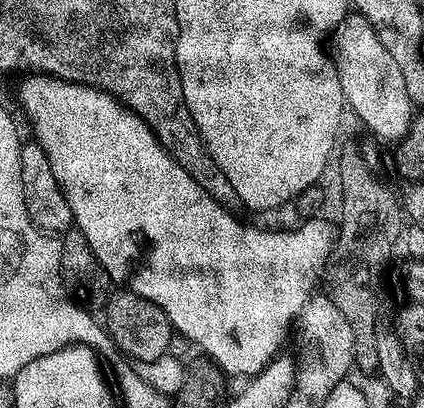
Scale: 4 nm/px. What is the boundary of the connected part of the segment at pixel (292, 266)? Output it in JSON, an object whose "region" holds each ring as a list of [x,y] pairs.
{"region":[[[26,75],[22,81],[22,86],[18,89],[18,101],[22,104],[22,109],[26,112],[26,117],[30,120],[30,125],[34,128],[32,133],[33,140],[37,141],[38,146],[42,148],[42,154],[48,159],[52,175],[56,183],[61,187],[64,199],[74,216],[74,228],[79,229],[87,239],[88,246],[96,255],[96,259],[103,265],[104,271],[110,277],[115,286],[125,287],[129,292],[140,295],[156,307],[160,307],[168,315],[170,328],[174,330],[179,338],[187,337],[194,345],[199,345],[203,349],[205,356],[213,361],[223,374],[231,378],[242,377],[249,379],[255,373],[261,373],[275,357],[279,356],[282,344],[286,341],[286,336],[290,333],[290,327],[298,320],[298,314],[302,308],[311,304],[314,284],[319,284],[320,278],[325,274],[326,262],[330,259],[330,250],[336,240],[336,229],[325,221],[325,216],[319,215],[310,220],[303,220],[301,225],[304,229],[302,233],[278,233],[278,237],[266,237],[266,233],[253,225],[242,226],[233,216],[231,210],[226,209],[220,203],[212,199],[198,186],[196,179],[168,155],[168,151],[158,141],[158,134],[145,125],[137,115],[119,98],[112,96],[111,93],[105,93],[92,85],[81,85],[75,81],[63,81],[60,77],[49,75]]]}

